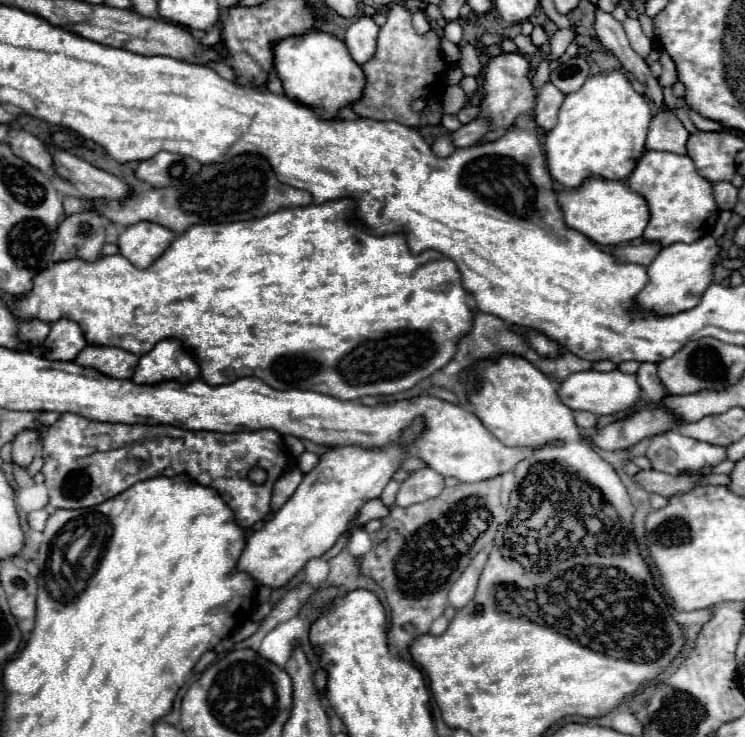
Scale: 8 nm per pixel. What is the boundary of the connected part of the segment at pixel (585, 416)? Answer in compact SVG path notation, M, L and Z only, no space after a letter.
M575 411L575 423L579 429L593 429L597 425L597 417L589 411Z

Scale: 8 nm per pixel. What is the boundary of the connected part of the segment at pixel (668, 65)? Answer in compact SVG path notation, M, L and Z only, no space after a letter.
M661 51L661 65L663 65L663 73L659 77L659 85L671 87L677 81L677 75L675 75L675 63L671 61L671 57L665 51Z

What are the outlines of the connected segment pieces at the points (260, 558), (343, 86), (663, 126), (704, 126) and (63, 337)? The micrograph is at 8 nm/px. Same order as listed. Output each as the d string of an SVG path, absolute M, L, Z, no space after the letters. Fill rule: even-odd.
M401 445L387 449L361 449L361 447L335 447L321 455L319 465L303 475L301 485L293 497L267 521L261 529L253 531L237 561L235 571L243 571L253 577L257 585L279 589L287 585L309 559L321 557L329 551L339 535L349 527L359 507L379 497L391 475L405 459Z
M323 31L279 41L275 45L275 71L283 81L285 95L301 105L315 109L323 121L337 119L339 109L359 101L365 89L365 73L353 61L345 43Z
M663 109L651 121L645 147L655 151L671 151L677 155L687 155L687 141L689 131L683 127L683 123L675 117L673 111Z
M689 111L689 119L695 123L695 127L697 129L701 129L701 131L721 131L721 125L719 123L715 123L715 121L711 121L711 119L705 119L705 117L701 117L699 113L695 113L695 111Z
M59 319L51 325L51 333L43 343L43 357L49 361L73 361L85 345L85 337L77 323Z

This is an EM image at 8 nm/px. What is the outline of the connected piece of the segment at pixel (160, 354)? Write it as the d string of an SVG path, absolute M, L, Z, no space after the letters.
M173 339L159 341L153 351L143 355L133 375L135 385L159 385L165 381L187 385L195 379L199 379L199 365L183 345Z

